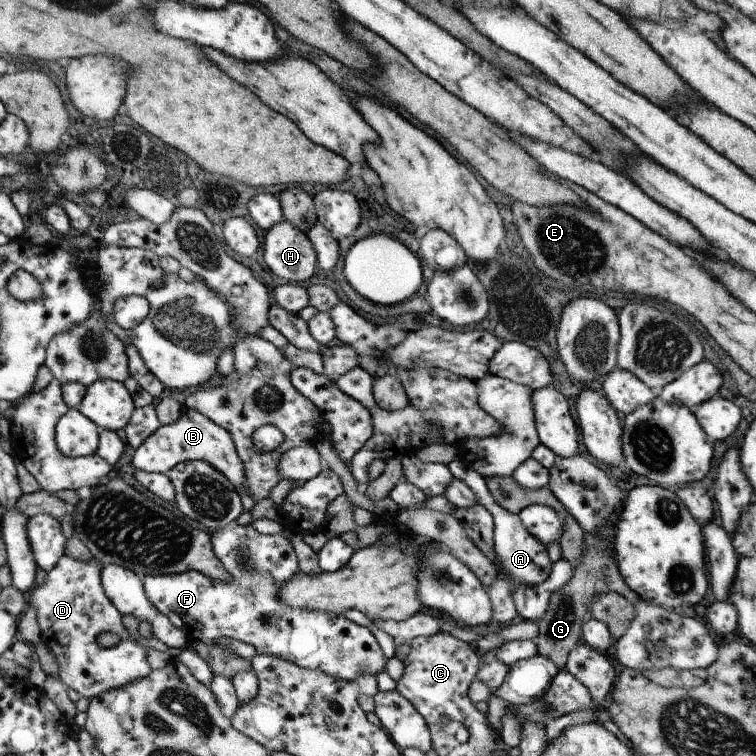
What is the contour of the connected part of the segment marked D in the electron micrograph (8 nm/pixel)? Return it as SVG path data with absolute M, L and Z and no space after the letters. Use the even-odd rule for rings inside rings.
M64 554L46 580L27 594L28 602L38 616L40 640L51 648L58 663L61 681L91 699L109 690L131 685L146 678L152 670L148 664L147 650L142 648L120 622L120 611L108 598L103 588L103 563L96 558L80 562ZM111 632L120 636L120 642L111 648L100 647L98 636Z

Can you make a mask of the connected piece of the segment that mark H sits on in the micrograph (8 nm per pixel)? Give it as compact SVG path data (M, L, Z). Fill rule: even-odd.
M282 220L263 236L264 262L290 283L306 282L316 272L317 256L307 234Z

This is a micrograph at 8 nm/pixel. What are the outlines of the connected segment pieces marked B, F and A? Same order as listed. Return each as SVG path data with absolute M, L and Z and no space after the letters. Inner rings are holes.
M185 408L174 424L160 425L154 434L135 448L134 456L132 456L132 464L137 470L162 474L166 474L174 466L188 460L204 461L212 468L216 468L233 484L235 491L241 496L245 511L251 511L254 508L256 500L244 488L244 482L248 482L247 471L244 470L244 462L235 446L235 439L228 434L227 430L224 430L224 427L218 426L196 409Z
M237 521L217 530L211 537L216 558L220 559L222 566L232 576L230 582L212 580L196 570L162 576L150 574L143 579L147 597L162 614L167 615L180 630L186 632L190 641L212 643L218 638L236 639L251 644L260 654L277 656L300 668L320 670L326 676L334 676L346 682L356 680L360 674L370 674L376 678L377 674L386 670L384 666L388 659L384 656L374 634L367 627L354 623L343 614L292 608L278 600L276 587L292 580L300 572L292 543L283 535L265 535L257 531L250 521Z
M457 459L448 461L446 465L450 469L454 479L462 480L468 488L471 488L478 503L484 505L492 515L494 522L494 552L496 552L496 560L500 562L500 568L497 568L498 580L496 580L496 584L492 584L490 588L487 588L490 602L492 602L492 608L494 608L491 622L494 622L496 626L497 624L510 624L517 615L517 610L512 600L514 588L520 586L520 584L538 586L540 582L544 582L544 580L550 576L553 564L550 562L550 558L548 558L546 545L540 544L540 540L536 540L536 538L526 530L526 527L520 520L519 514L508 512L508 510L502 508L502 506L494 500L485 478L480 476L476 470L468 468L468 466Z

